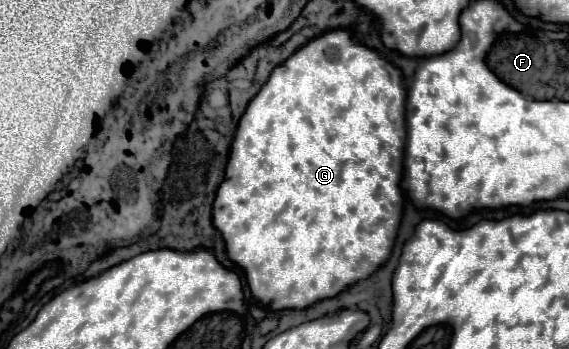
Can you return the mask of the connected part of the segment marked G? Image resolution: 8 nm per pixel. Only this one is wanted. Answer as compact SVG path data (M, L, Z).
M343 29L329 31L313 39L299 51L295 51L283 65L275 67L269 81L251 99L237 125L237 133L229 151L225 179L221 181L213 201L213 225L223 235L227 257L245 271L251 295L259 305L265 305L271 311L307 309L317 301L337 297L345 287L361 279L367 279L371 273L379 269L379 265L383 265L389 259L395 241L395 231L399 229L403 211L401 207L403 195L399 187L401 183L399 167L403 167L403 149L405 149L403 145L405 145L405 91L401 87L401 73L395 67L391 69L391 65L385 59L381 59L375 51L355 43L347 31Z

